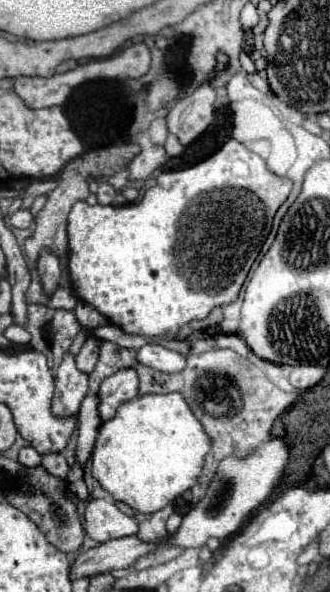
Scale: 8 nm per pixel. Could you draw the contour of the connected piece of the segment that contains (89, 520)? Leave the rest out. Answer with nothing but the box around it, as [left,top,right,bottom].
[84,499,138,543]

